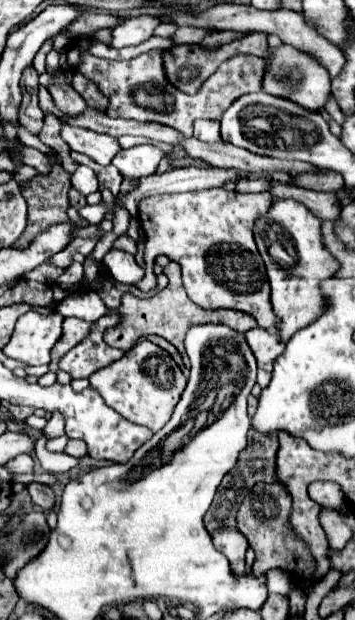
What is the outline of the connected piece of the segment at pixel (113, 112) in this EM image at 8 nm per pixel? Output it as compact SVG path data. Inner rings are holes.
M100 30L94 36L70 36L66 34L74 46L84 50L82 62L76 68L78 72L82 72L84 76L88 76L90 80L94 80L98 84L98 88L104 92L104 96L110 100L108 106L108 116L110 118L130 118L130 120L138 120L138 122L158 122L158 124L166 124L174 130L180 130L186 136L192 136L192 122L196 118L206 118L206 120L220 120L222 114L226 112L226 108L230 108L230 104L234 100L238 100L238 96L250 94L250 92L260 92L262 90L262 76L264 76L264 58L258 56L234 56L232 60L226 60L224 64L220 64L217 71L210 76L202 85L201 89L194 96L188 96L184 92L180 92L178 88L174 88L162 70L162 50L152 50L146 52L142 56L136 56L132 60L126 62L116 62L116 60L102 60L96 58L92 54L86 52L86 44L90 42L90 38L96 38L100 42L108 42L110 40L110 30Z

